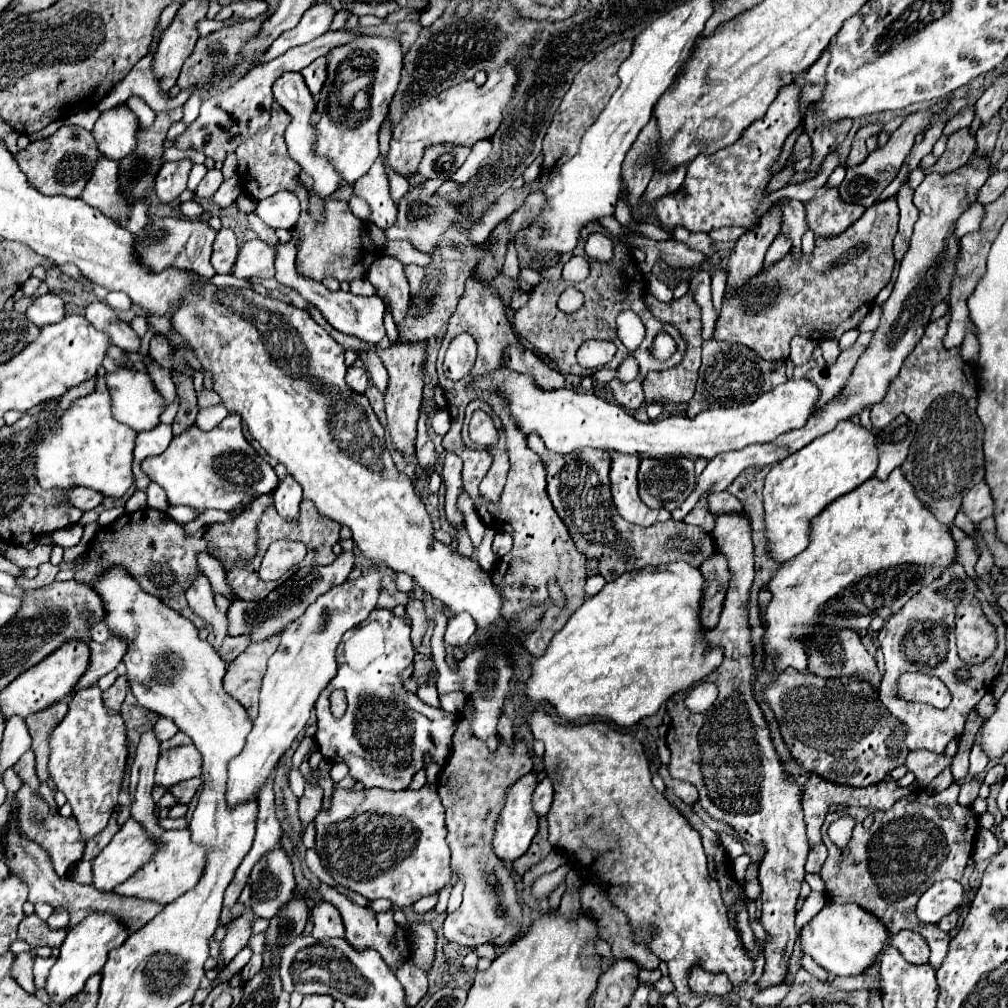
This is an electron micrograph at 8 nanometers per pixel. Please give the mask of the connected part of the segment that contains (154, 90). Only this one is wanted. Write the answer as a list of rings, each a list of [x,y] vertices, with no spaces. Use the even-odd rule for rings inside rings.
[[[146,55],[144,59],[138,61],[138,65],[128,73],[128,77],[124,77],[110,93],[108,97],[104,97],[104,101],[100,101],[100,105],[96,105],[98,111],[104,109],[112,109],[120,103],[124,103],[128,97],[138,95],[142,97],[152,111],[168,111],[174,107],[180,107],[189,99],[191,90],[182,89],[178,93],[178,97],[168,97],[166,93],[160,91],[154,75],[152,75],[152,59],[154,55]]]

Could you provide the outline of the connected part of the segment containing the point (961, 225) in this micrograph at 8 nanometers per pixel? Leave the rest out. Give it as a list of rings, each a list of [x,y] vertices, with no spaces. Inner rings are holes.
[[[972,203],[970,209],[968,209],[966,213],[962,213],[960,219],[956,221],[956,229],[954,229],[956,239],[960,239],[962,235],[966,235],[966,233],[970,233],[970,231],[980,229],[982,217],[984,217],[984,207],[982,207],[980,203]]]

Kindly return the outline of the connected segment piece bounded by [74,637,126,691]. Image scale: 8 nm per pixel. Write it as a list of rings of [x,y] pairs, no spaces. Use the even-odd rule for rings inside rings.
[[[110,637],[106,643],[96,643],[96,641],[90,641],[90,663],[88,663],[88,669],[84,671],[84,675],[80,677],[80,683],[76,683],[76,689],[84,689],[84,687],[90,687],[94,685],[104,673],[108,671],[114,671],[116,665],[122,661],[124,653],[126,653],[126,643],[118,637]]]

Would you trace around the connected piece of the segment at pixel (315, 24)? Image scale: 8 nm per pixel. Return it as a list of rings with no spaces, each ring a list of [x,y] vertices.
[[[320,3],[320,5],[312,5],[300,19],[300,23],[290,29],[290,31],[284,31],[272,45],[270,49],[262,55],[260,63],[268,63],[280,55],[284,55],[288,49],[292,47],[298,47],[298,45],[304,45],[304,43],[310,43],[312,39],[320,37],[322,33],[326,33],[330,29],[330,23],[332,23],[332,17],[334,17],[334,9],[326,3]]]

